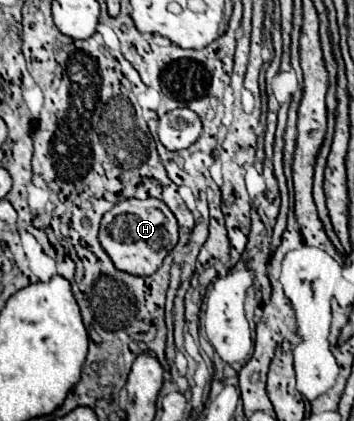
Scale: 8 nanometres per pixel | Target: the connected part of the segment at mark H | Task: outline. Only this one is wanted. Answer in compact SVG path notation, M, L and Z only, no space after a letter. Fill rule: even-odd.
M125 199L103 215L97 237L115 269L143 277L155 273L167 253L177 245L177 221L169 207L159 199Z

